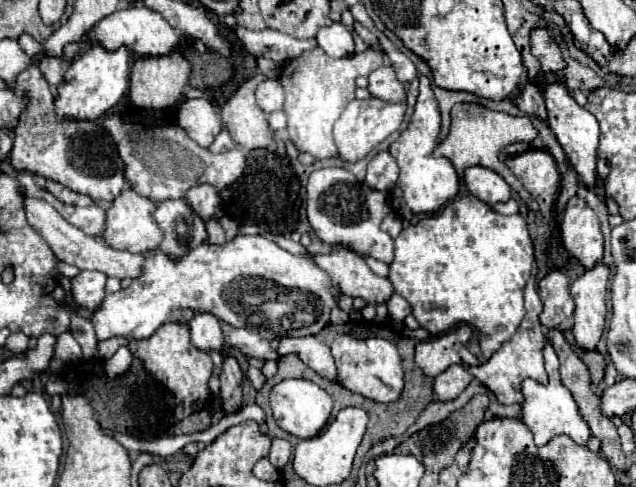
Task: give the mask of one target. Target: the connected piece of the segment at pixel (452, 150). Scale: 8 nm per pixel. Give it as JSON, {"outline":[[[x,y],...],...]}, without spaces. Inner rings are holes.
{"outline":[[[456,104],[452,108],[452,126],[450,126],[450,132],[448,136],[442,140],[442,144],[438,146],[438,150],[434,154],[438,156],[446,156],[452,160],[456,172],[458,172],[460,188],[458,195],[469,195],[464,183],[464,170],[470,168],[470,166],[484,166],[484,168],[490,168],[490,170],[496,170],[498,174],[502,174],[506,178],[506,182],[510,184],[510,188],[517,193],[526,204],[534,202],[532,194],[522,186],[522,182],[510,172],[510,169],[498,157],[504,146],[508,144],[514,144],[514,142],[532,142],[534,138],[538,136],[538,130],[534,128],[532,120],[528,116],[522,116],[522,118],[516,118],[516,116],[510,116],[510,114],[504,114],[504,112],[494,112],[490,108],[484,108],[480,104]]]}

